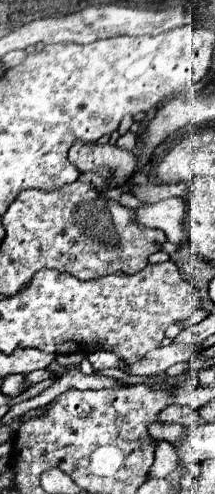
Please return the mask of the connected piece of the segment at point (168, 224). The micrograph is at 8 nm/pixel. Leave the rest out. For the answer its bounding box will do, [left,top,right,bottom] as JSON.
[136,199,188,243]

